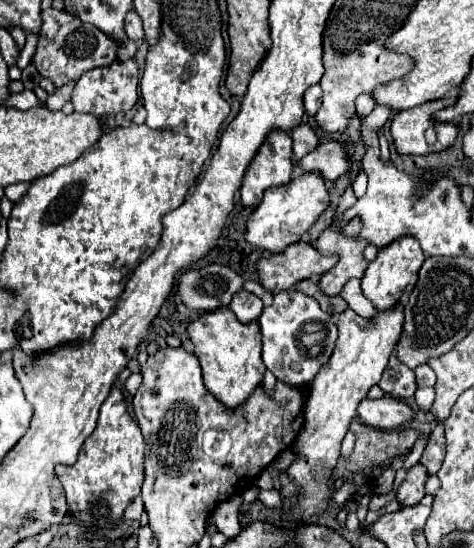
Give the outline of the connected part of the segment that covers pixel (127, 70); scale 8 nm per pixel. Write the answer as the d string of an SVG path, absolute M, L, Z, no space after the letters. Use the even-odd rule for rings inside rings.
M134 58L127 61L116 60L106 68L92 68L84 72L72 90L70 102L74 104L74 112L104 116L127 112L138 102L138 64Z

